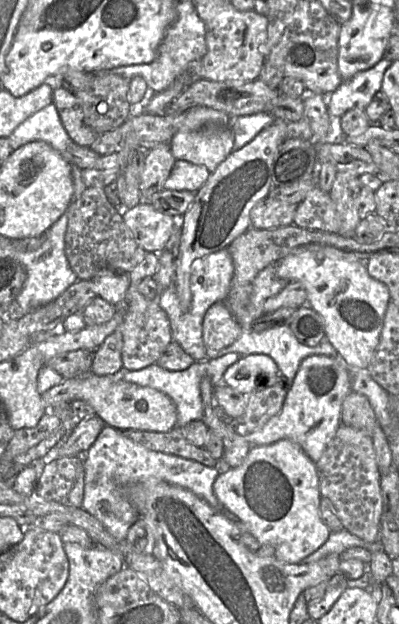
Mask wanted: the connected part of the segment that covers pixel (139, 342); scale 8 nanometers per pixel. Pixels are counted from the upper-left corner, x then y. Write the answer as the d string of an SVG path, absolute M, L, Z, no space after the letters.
M146 253L128 274L129 287L124 306L126 308L124 319L116 329L123 335L123 346L121 351L123 370L137 371L157 363L167 346L173 341L170 321L166 312L157 301L152 301L143 296L138 286L146 277L153 277L158 269L158 254Z

